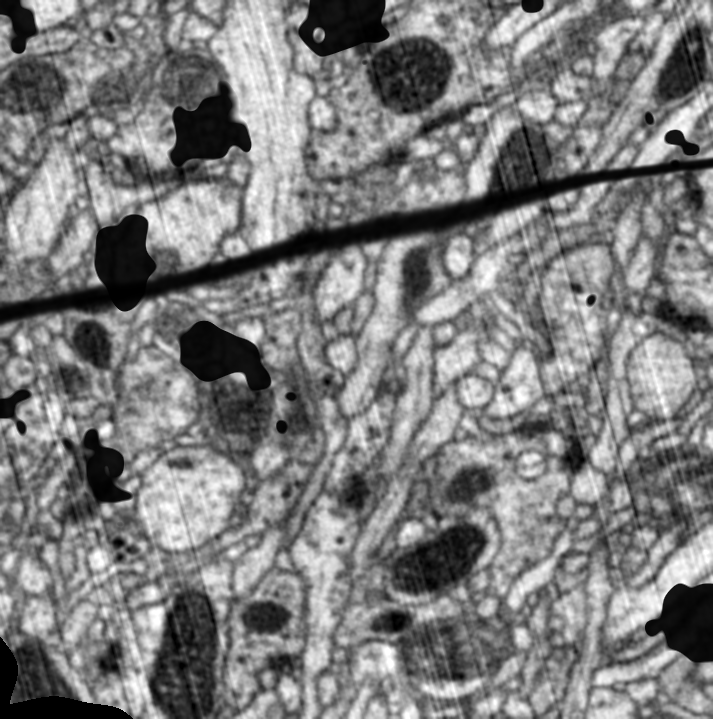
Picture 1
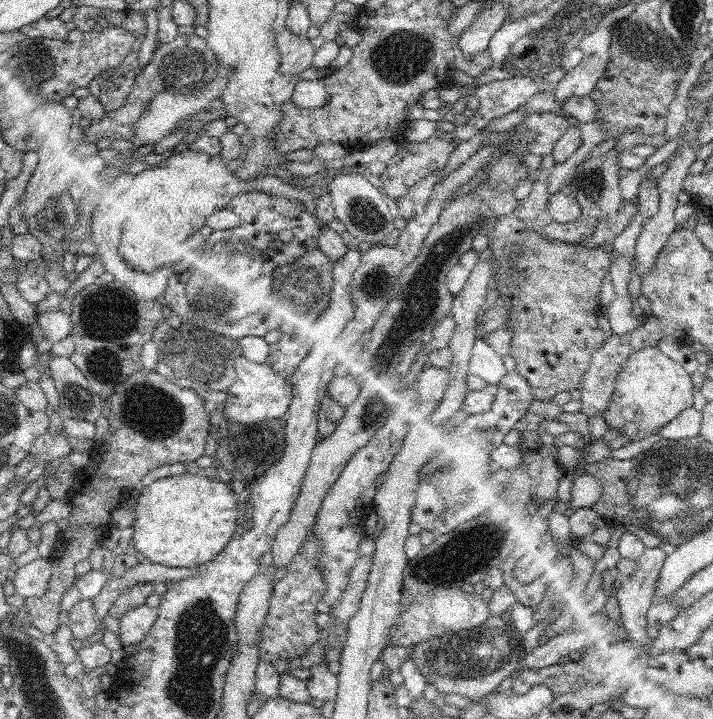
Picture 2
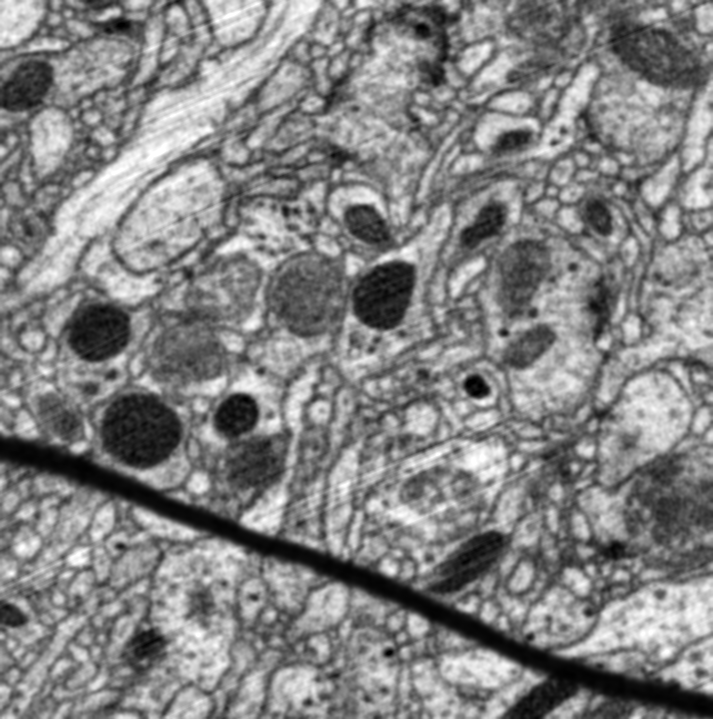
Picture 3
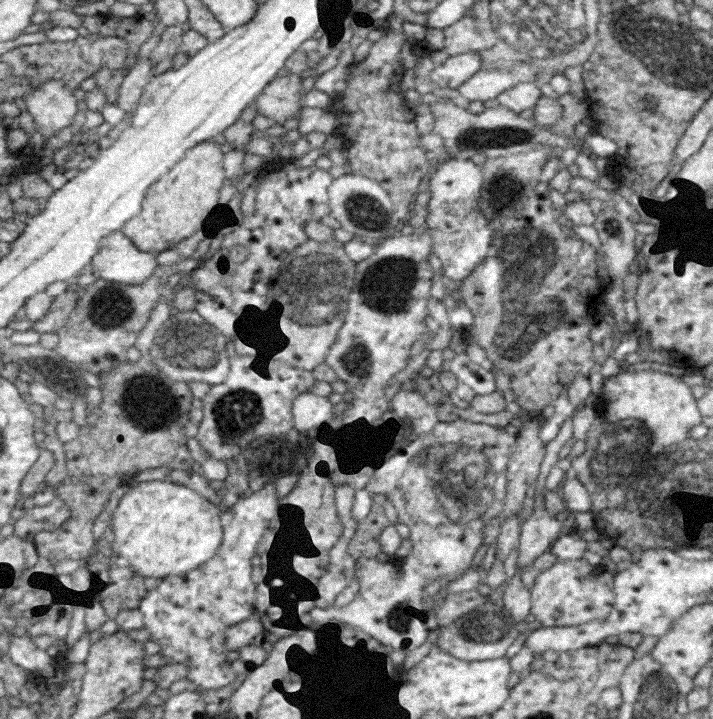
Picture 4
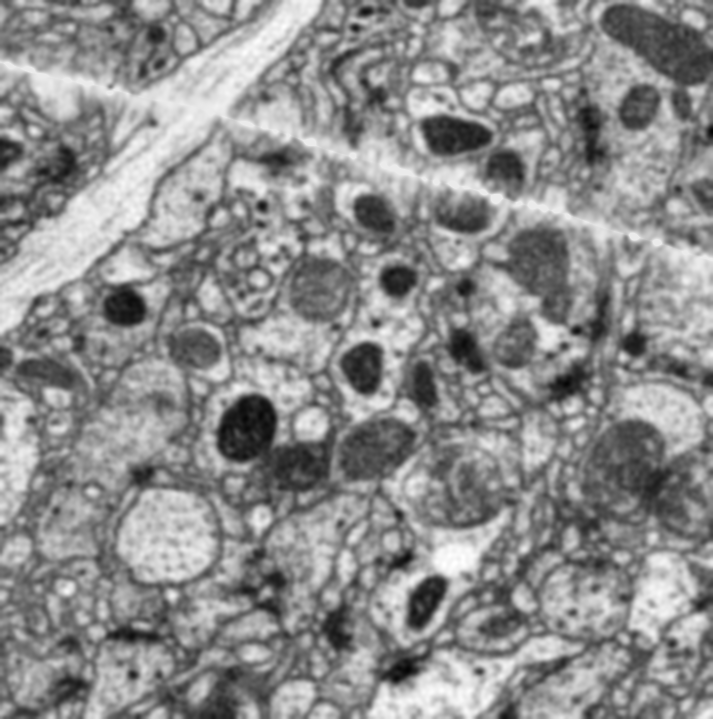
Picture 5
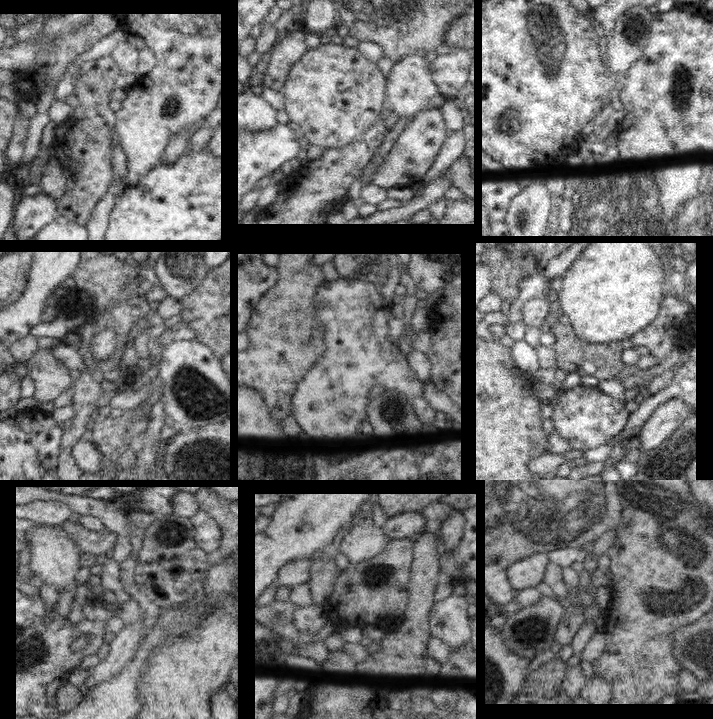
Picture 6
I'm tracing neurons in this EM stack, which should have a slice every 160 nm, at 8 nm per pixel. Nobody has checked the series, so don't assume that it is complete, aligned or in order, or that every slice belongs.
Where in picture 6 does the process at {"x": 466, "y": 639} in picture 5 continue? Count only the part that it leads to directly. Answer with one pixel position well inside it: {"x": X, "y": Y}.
{"x": 246, "y": 111}

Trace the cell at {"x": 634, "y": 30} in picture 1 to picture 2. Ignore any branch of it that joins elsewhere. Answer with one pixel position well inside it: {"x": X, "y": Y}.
{"x": 581, "y": 83}

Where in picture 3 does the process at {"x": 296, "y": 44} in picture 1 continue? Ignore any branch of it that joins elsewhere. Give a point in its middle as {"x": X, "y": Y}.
{"x": 292, "y": 78}

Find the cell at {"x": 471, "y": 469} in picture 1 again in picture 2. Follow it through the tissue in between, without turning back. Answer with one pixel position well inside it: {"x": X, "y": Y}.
{"x": 532, "y": 492}

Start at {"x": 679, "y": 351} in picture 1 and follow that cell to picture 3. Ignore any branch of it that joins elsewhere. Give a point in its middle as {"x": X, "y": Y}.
{"x": 654, "y": 412}

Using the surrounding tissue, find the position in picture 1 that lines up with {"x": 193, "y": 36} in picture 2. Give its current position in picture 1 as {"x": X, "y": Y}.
{"x": 199, "y": 49}

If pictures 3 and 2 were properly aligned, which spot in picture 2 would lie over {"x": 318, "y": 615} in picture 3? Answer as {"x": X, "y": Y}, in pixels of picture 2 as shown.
{"x": 315, "y": 647}

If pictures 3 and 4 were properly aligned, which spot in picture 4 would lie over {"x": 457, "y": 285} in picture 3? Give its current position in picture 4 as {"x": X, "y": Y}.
{"x": 460, "y": 274}

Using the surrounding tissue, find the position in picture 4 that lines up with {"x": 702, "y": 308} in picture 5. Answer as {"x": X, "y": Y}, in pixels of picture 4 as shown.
{"x": 694, "y": 306}

